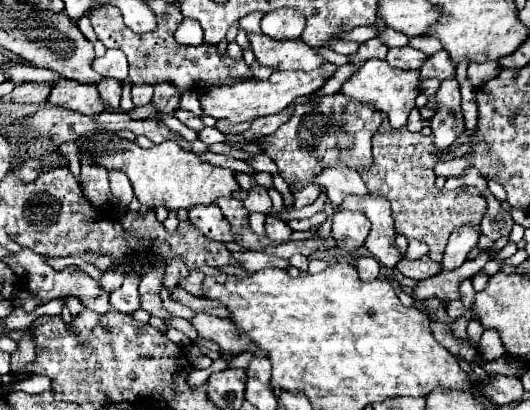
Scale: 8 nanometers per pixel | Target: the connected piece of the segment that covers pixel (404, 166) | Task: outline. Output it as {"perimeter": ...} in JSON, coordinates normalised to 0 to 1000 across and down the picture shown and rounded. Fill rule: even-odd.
{"perimeter":[[[725,285],[717,315],[702,334],[702,378],[706,400],[694,412],[675,415],[694,466],[721,476],[736,490],[747,568],[804,593],[811,602],[808,622],[815,637],[826,641],[834,632],[853,559],[875,549],[906,559],[906,529],[913,529],[917,500],[894,456],[864,466],[864,476],[834,476],[830,466],[823,466],[823,427],[815,407],[826,393],[826,368],[819,363],[815,329],[774,324],[766,310],[743,315]]]}

